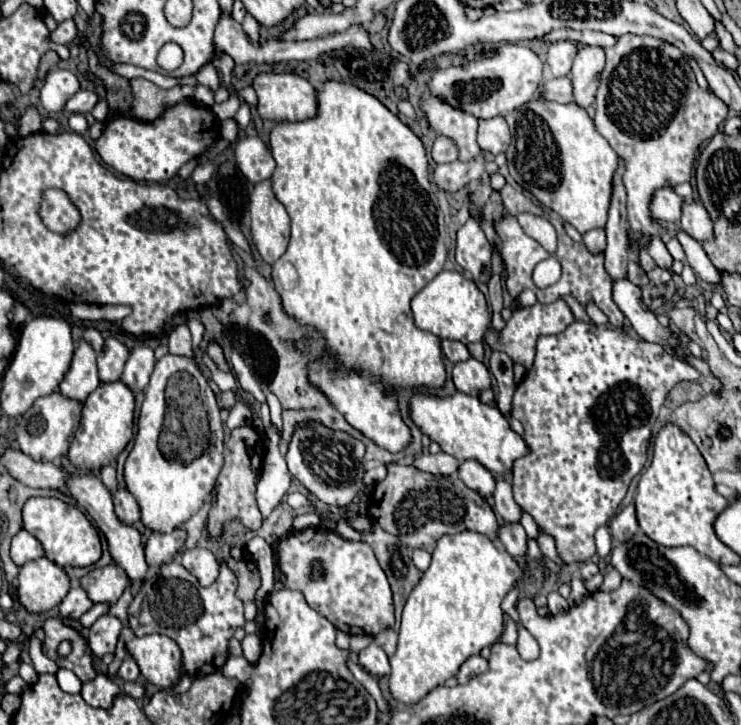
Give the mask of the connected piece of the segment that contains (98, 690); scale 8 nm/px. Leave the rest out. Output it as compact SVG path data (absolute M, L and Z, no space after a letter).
M95 676L91 682L83 684L81 696L87 704L91 706L99 706L99 708L111 708L115 696L123 694L121 686L115 684L113 680L109 680L107 676Z

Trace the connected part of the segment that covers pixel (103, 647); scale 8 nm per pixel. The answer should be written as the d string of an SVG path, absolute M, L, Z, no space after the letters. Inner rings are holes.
M101 616L91 628L89 628L89 648L91 652L101 658L107 652L115 650L117 638L121 632L121 622L115 616Z

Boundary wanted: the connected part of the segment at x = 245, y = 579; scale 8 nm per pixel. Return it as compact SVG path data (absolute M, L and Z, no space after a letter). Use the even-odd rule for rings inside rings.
M229 558L227 564L229 564L229 568L233 570L233 574L239 580L237 598L241 602L251 602L255 598L255 592L257 592L259 584L261 584L257 566L251 560L233 560L233 558Z

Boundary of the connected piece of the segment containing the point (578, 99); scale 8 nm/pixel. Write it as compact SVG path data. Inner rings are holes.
M587 46L579 50L571 70L573 102L577 106L587 108L593 104L603 66L605 66L605 54L599 46Z

